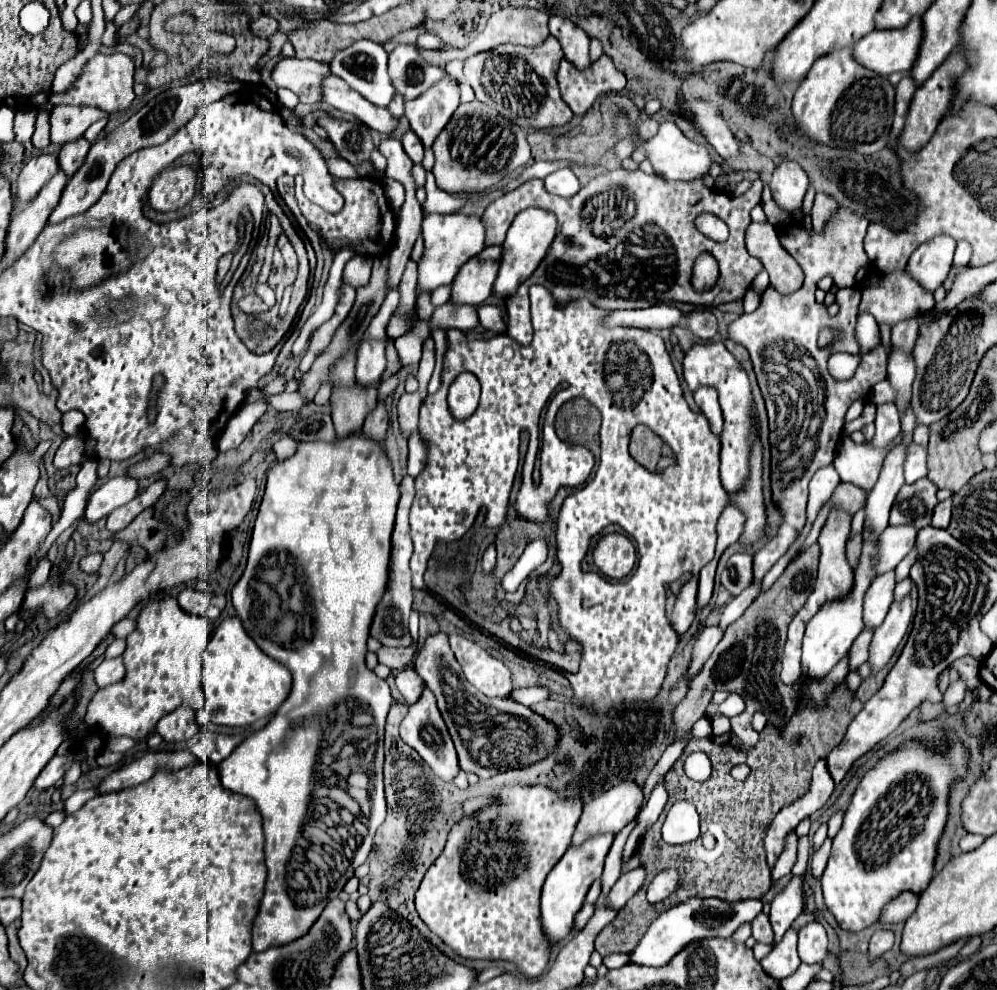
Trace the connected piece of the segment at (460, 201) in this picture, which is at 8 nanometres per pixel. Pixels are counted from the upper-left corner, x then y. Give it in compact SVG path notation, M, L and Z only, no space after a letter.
M428 173L424 187L426 187L426 201L422 203L422 213L424 215L430 215L430 213L442 213L442 215L456 213L466 203L476 203L478 199L484 197L484 193L472 193L472 195L466 195L466 197L454 197L450 193L444 193L442 189L436 187L432 173Z

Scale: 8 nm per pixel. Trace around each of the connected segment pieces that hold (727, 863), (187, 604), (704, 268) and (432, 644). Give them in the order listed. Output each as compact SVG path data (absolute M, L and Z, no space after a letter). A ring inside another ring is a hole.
M846 681L834 687L824 705L818 705L810 695L800 697L794 715L784 725L766 723L760 733L760 741L756 747L742 745L734 735L724 737L694 737L684 749L682 757L672 765L666 773L666 789L668 801L696 801L696 809L700 815L700 837L688 845L670 847L660 837L660 827L664 815L648 829L646 837L638 847L638 855L642 865L648 869L646 883L650 883L662 869L676 867L680 871L680 885L672 897L664 899L660 905L650 905L646 901L646 887L642 887L626 907L620 909L616 919L602 929L596 937L596 951L606 957L610 953L630 953L640 937L646 933L648 925L666 909L684 903L690 897L718 897L722 901L734 903L740 899L762 899L770 889L770 869L766 865L764 853L764 831L770 827L776 813L800 799L810 785L814 763L820 757L826 757L844 737L850 721L862 709L862 701L846 687ZM772 731L776 741L764 747L764 735ZM704 751L712 759L712 775L704 781L692 781L684 773L684 759L690 753ZM738 763L746 763L750 767L750 775L744 781L736 781L730 775L730 769ZM702 835L714 837L714 847L706 849L702 843Z
M184 589L178 595L178 605L180 605L180 609L184 609L190 615L204 615L206 607L210 605L210 599L212 599L210 593L200 593L200 591L194 591L194 589Z
M706 253L704 257L700 257L700 261L696 261L696 269L694 269L694 277L692 277L692 285L696 291L706 291L711 289L717 279L719 273L716 273L716 263L712 261L712 257Z
M436 633L424 641L416 655L416 669L426 687L436 695L438 709L452 735L458 763L464 773L476 773L480 779L490 779L502 771L532 765L556 747L558 735L552 723L508 697L490 699L482 695L460 675L460 665L448 645L446 633Z

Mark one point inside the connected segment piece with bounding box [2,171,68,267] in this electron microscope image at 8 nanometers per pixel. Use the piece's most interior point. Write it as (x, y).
(26, 224)

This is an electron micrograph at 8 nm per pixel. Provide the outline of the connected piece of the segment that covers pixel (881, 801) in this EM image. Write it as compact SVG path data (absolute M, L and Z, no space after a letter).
M948 733L948 739L950 745L946 753L932 753L918 741L904 743L896 753L890 753L882 761L878 761L858 785L844 815L842 829L832 841L832 853L822 875L824 903L842 929L862 931L878 923L884 905L898 897L902 891L920 895L928 887L934 871L936 843L948 817L946 797L950 793L952 781L960 779L966 773L968 761L968 755L960 741L956 741L952 733Z

